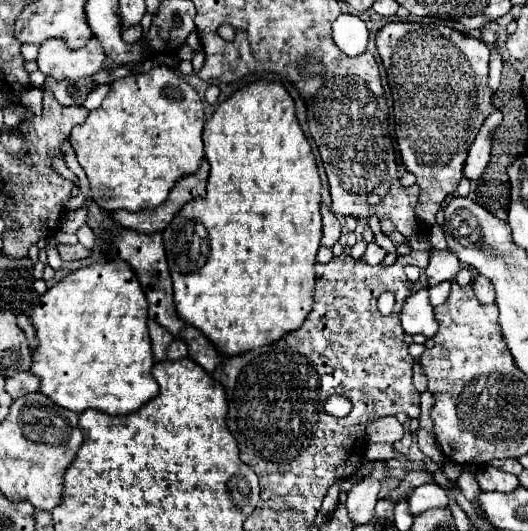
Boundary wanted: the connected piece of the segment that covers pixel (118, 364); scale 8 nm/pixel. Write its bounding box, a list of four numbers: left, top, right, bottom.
[31,260,159,414]

